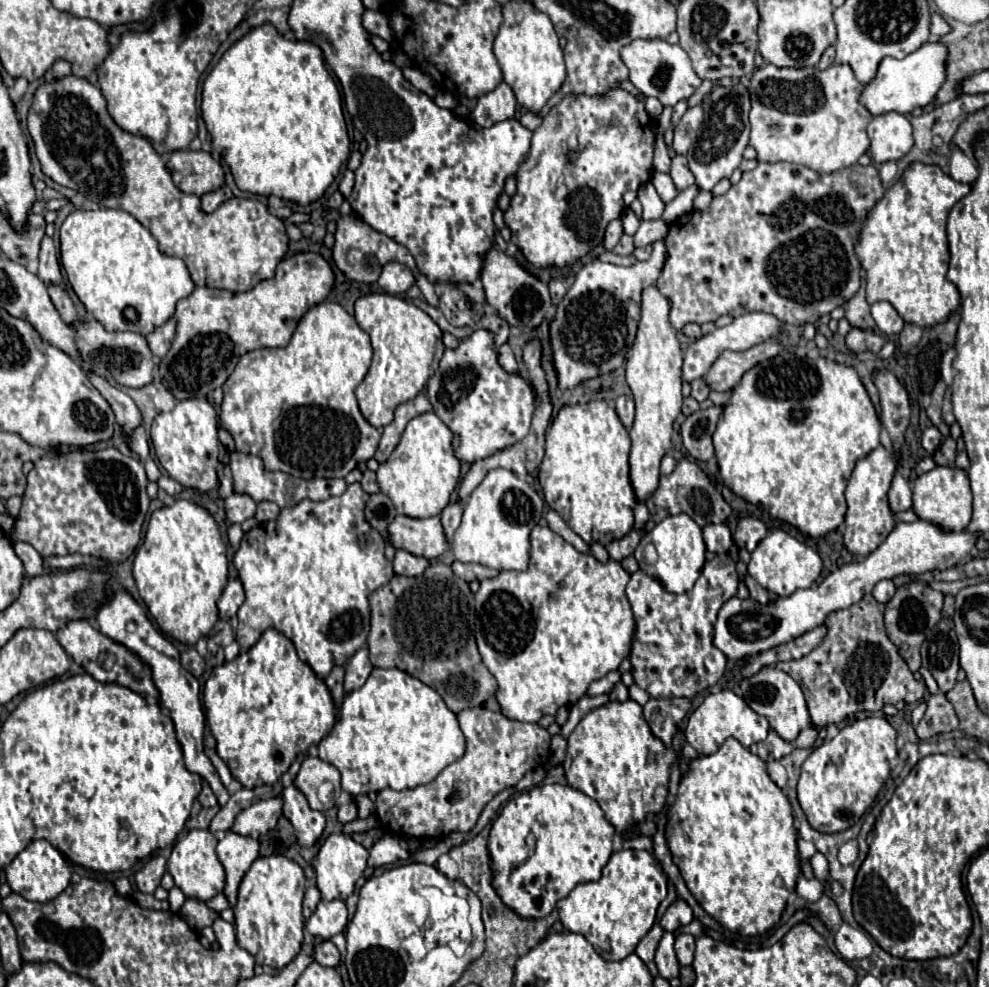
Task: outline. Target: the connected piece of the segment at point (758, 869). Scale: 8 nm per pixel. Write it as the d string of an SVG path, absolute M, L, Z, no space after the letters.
M726 739L724 745L716 753L700 755L698 759L690 761L690 769L688 769L688 773L682 777L682 781L678 785L674 809L672 809L672 815L670 815L670 821L668 821L668 829L666 829L666 839L668 839L668 847L672 851L674 863L678 865L688 889L692 891L696 901L702 905L702 909L712 919L716 919L724 929L734 931L734 933L742 933L746 937L752 937L752 935L766 933L770 927L774 927L780 921L780 915L782 915L782 911L786 907L786 901L788 901L790 893L796 889L796 879L800 875L800 859L798 859L798 847L796 847L798 833L794 829L792 807L790 807L788 797L782 793L782 789L776 787L776 783L772 783L772 779L768 777L766 763L758 755L754 755L746 747L742 747L736 739Z

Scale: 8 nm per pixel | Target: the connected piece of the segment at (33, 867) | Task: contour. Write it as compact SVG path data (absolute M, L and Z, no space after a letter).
M32 841L6 867L6 879L8 879L10 889L14 893L22 895L24 899L36 901L36 903L46 903L50 899L54 899L56 895L60 895L70 885L70 877L72 877L70 863L48 841Z

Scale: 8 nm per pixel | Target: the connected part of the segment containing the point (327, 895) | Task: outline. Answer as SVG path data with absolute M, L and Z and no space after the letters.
M338 833L338 835L330 835L324 845L318 851L318 863L314 867L316 871L316 885L322 893L322 899L342 899L346 901L352 893L354 893L354 885L356 881L364 875L366 869L366 861L368 861L368 851L356 843L352 837Z

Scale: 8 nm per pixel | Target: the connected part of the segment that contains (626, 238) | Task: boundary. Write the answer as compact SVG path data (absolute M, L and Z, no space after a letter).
M622 235L620 243L612 249L612 253L616 253L616 255L632 255L632 251L634 251L634 243L632 243L630 235Z

